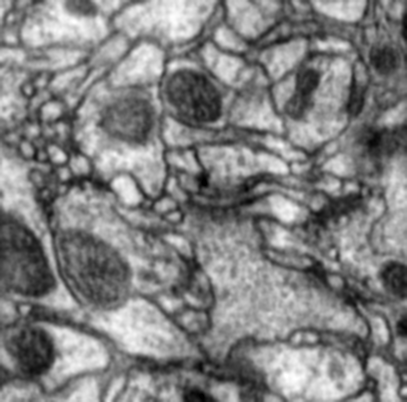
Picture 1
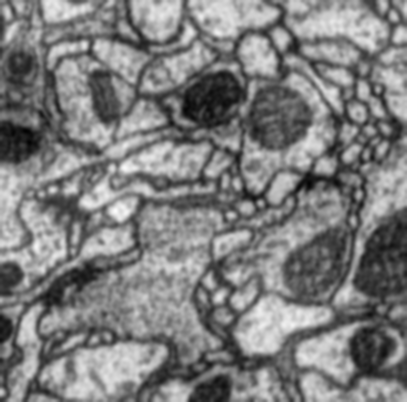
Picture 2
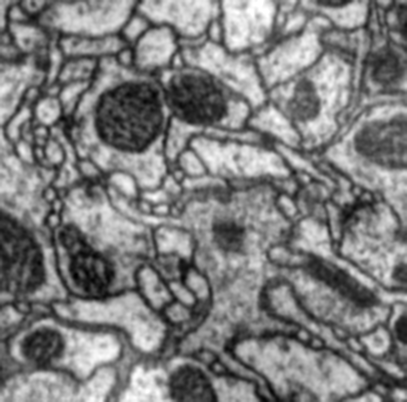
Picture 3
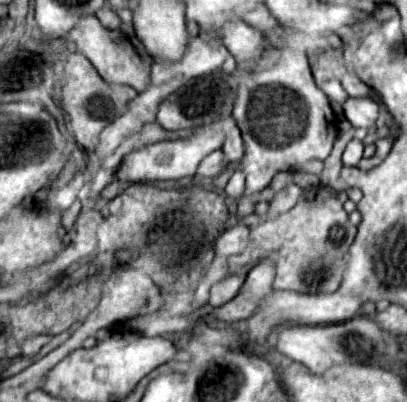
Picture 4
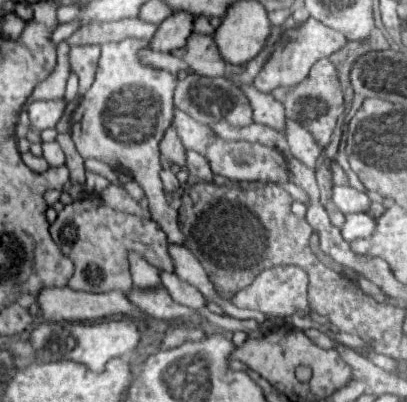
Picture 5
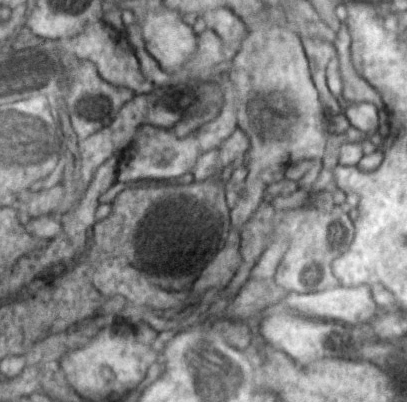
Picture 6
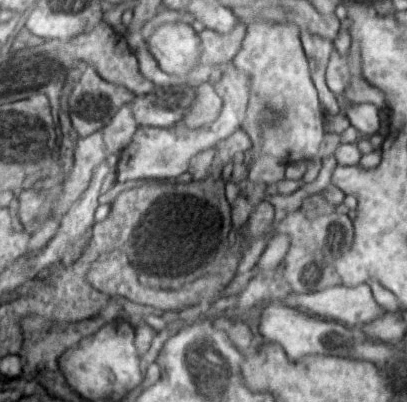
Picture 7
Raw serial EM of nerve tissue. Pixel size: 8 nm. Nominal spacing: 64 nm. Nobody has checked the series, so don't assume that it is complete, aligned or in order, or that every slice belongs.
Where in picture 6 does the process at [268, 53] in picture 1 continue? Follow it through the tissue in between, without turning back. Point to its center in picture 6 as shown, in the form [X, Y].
[109, 50]

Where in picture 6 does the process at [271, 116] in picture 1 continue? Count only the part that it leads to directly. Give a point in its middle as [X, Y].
[94, 152]

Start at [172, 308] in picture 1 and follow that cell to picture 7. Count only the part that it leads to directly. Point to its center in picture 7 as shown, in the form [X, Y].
[272, 257]

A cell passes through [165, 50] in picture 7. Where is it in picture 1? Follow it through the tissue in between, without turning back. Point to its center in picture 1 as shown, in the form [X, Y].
[255, 2]

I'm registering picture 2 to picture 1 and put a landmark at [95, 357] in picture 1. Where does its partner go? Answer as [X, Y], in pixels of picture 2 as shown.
[311, 357]

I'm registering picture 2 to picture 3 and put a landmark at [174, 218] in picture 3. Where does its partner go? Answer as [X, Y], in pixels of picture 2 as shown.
[232, 218]

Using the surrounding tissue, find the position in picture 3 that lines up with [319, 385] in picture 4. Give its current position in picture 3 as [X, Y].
[87, 385]

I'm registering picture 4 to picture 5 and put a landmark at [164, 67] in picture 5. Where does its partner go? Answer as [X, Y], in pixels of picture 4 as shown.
[242, 67]

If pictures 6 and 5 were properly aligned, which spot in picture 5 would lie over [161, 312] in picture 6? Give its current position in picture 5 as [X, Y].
[245, 312]

